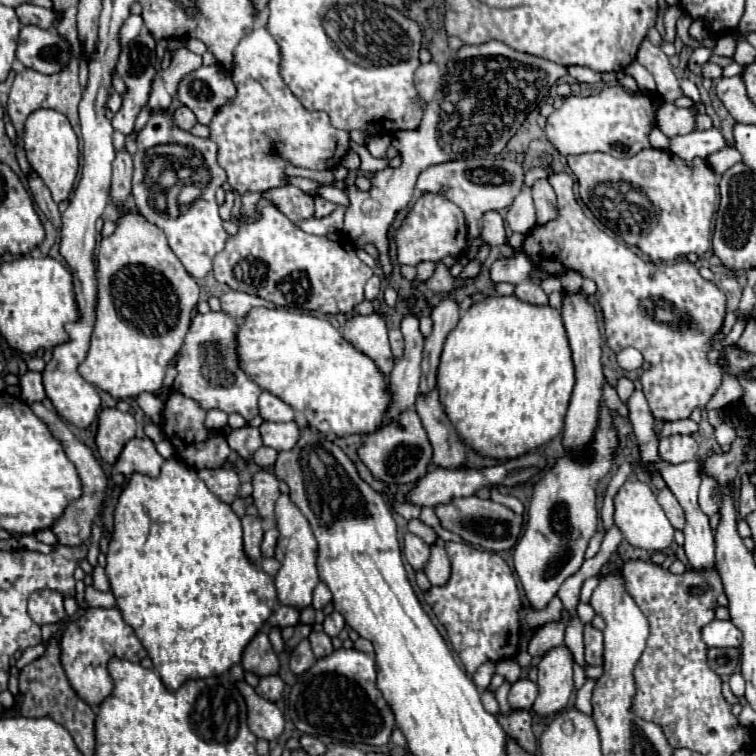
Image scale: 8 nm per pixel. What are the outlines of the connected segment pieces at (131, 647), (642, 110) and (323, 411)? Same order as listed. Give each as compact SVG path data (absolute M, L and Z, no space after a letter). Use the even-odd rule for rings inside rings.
M88 608L80 618L68 622L66 630L60 636L60 650L62 650L62 668L66 670L66 678L74 692L92 708L98 708L100 702L112 692L114 684L106 670L110 658L124 658L124 660L142 660L146 658L146 650L136 638L134 630L122 620L118 608Z
M606 86L592 96L568 96L546 120L546 136L550 144L562 154L606 152L614 158L630 158L636 152L650 148L648 134L656 124L656 110L662 104L658 92L626 94L620 86Z
M252 308L242 324L238 324L238 362L248 378L262 390L282 398L292 410L302 412L308 424L324 436L370 434L384 426L384 412L388 410L390 396L386 392L386 376L376 364L350 342L346 342L328 320L312 314L294 314L286 308Z

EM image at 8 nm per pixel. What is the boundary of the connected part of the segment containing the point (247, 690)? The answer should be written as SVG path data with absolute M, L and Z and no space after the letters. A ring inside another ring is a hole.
M244 680L236 682L236 686L238 686L238 690L244 696L246 706L248 706L248 728L250 728L250 732L258 738L268 740L268 742L276 740L284 730L284 716L282 716L280 708L274 702L258 696L254 692L254 688L248 686Z

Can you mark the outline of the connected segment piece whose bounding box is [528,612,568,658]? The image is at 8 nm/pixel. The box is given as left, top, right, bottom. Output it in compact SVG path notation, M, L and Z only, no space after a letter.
M566 612L562 614L560 622L550 622L540 626L540 630L536 632L536 636L528 642L528 654L534 658L542 658L542 654L550 652L554 646L562 646L564 644L564 628L566 628L568 616Z

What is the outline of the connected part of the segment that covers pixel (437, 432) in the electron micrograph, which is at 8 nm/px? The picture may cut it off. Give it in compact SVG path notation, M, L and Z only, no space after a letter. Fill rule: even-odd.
M438 390L428 396L418 396L416 412L428 432L430 444L434 448L432 462L442 468L458 468L466 460L466 448L458 438L454 426L450 424L440 400Z

